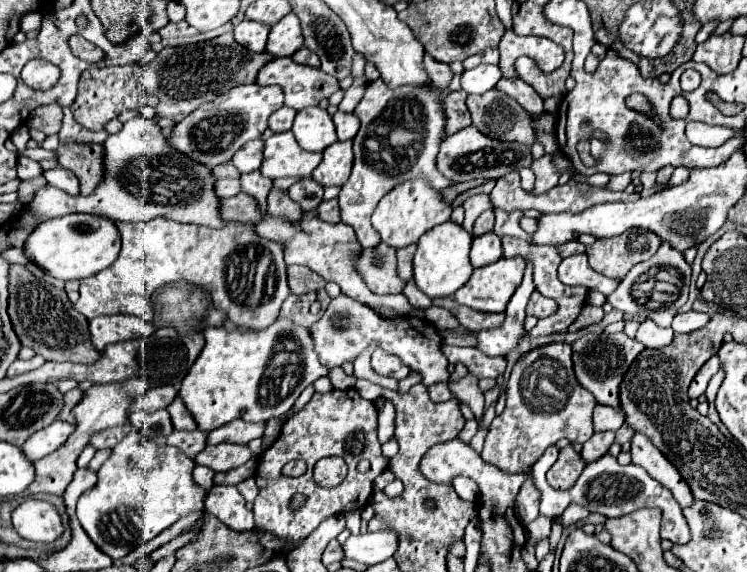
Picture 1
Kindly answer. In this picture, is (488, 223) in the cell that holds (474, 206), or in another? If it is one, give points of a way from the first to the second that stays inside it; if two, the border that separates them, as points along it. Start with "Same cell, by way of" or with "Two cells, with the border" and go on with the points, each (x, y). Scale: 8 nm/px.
Two cells, with the border (474, 237), (473, 229), (476, 219), (478, 219), (478, 217), (484, 211), (487, 211), (491, 208)

